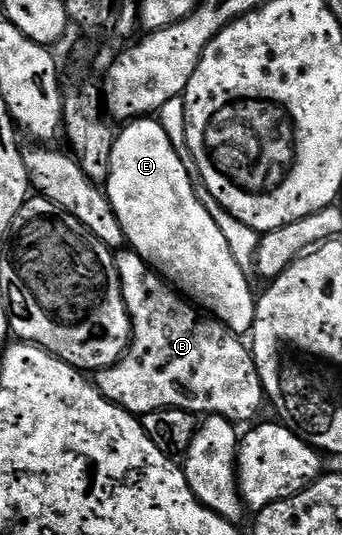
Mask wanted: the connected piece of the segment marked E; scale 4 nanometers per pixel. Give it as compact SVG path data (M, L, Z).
M154 117L135 119L123 127L126 128L123 131L121 128L114 140L110 176L105 181L104 190L124 229L129 250L135 251L169 286L189 299L195 307L219 319L232 334L249 336L254 330L256 291L250 288L250 283L246 280L247 272L236 265L236 257L232 257L228 240L224 233L220 233L220 225L216 225L216 221L212 221L212 213L200 205L200 197L196 197L188 169L184 169L184 161L180 161L172 141L168 141L168 133L164 133L162 124Z

